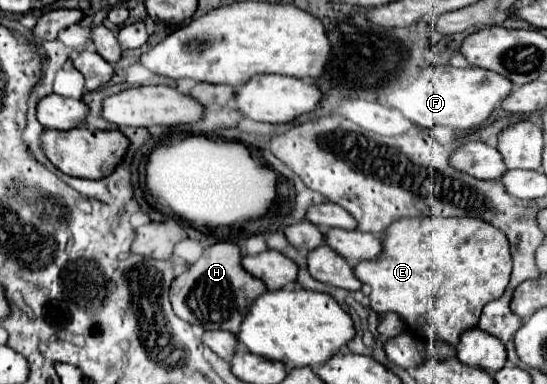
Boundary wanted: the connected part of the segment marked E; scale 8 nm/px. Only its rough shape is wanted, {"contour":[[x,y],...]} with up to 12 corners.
{"contour":[[474,217],[390,225],[370,309],[456,345],[512,271]]}

